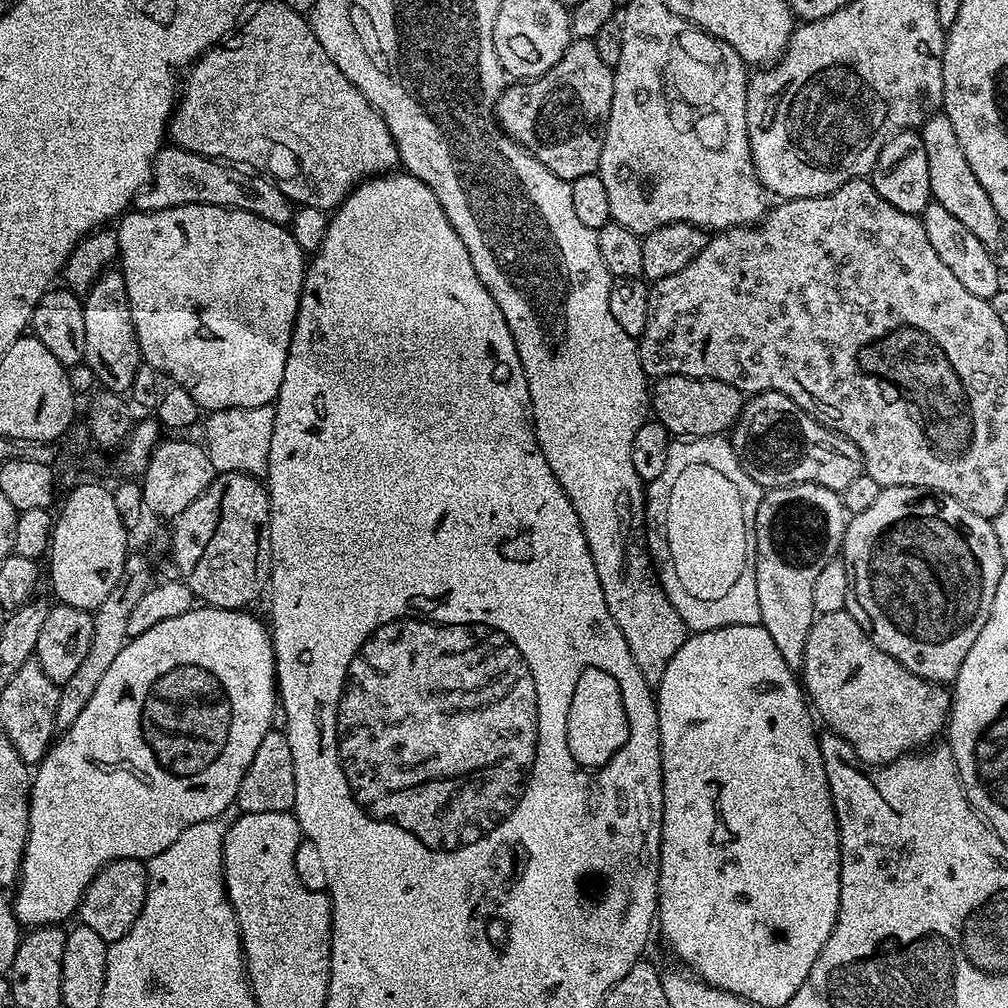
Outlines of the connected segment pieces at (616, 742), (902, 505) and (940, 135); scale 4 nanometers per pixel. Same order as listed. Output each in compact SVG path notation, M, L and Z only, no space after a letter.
M586 666L584 679L578 682L568 724L568 740L572 754L588 766L610 766L618 758L618 754L630 744L630 738L632 748L636 750L636 736L634 734L626 736L626 720L614 680L605 680L604 675L600 670L596 670L595 666Z
M918 486L881 488L878 498L867 510L847 521L842 549L842 559L848 565L850 577L846 608L878 650L890 654L890 658L923 680L948 686L955 681L958 670L962 670L962 662L966 654L970 654L970 646L974 646L974 638L982 634L982 626L986 626L986 618L990 618L994 590L998 590L998 578L1006 571L1006 563L999 552L995 533L988 530L990 524L984 524L986 516L980 519L980 526L976 522L976 528L980 528L982 534L980 558L984 562L952 562L952 550L956 550L956 556L968 556L968 552L964 552L968 546L960 542L960 536L954 530L934 516L934 502L914 500L917 490Z
M943 114L929 115L919 129L922 142L926 146L926 166L930 166L930 190L932 200L940 203L947 215L958 218L978 242L987 248L995 249L1000 240L1002 221L998 210L994 210L994 202L990 202L990 194L982 190L982 182L974 178L974 170L970 170L970 162L966 162L966 154L962 154L962 146L954 134L954 126L950 126L950 118Z

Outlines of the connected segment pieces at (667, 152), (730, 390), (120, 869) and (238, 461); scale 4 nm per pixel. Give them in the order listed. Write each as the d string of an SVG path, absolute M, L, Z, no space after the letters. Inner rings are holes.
M699 28L697 32L676 32L676 52L672 52L672 32L625 32L622 30L622 58L614 66L612 109L608 119L608 129L604 135L598 169L598 174L606 185L606 194L610 198L610 214L615 223L626 226L626 230L643 238L649 232L667 224L692 224L696 228L705 230L723 230L752 226L764 219L766 189L764 183L758 178L752 161L746 126L746 94L749 79L749 65L744 63L741 56L730 45L721 44L716 37L702 28ZM636 48L648 48L648 52L644 52L644 56L648 56L648 64L636 64Z
M661 376L650 388L650 408L655 419L676 438L699 438L727 433L740 417L745 399L745 393L726 382L689 376Z
M115 860L97 874L84 892L84 899L78 909L80 924L90 926L98 938L106 941L122 938L134 926L142 906L146 902L148 889L148 869L143 860Z
M272 404L227 408L211 413L203 421L204 432L208 435L206 449L215 471L241 472L247 476L263 477L268 471L270 434L274 434L275 407Z

